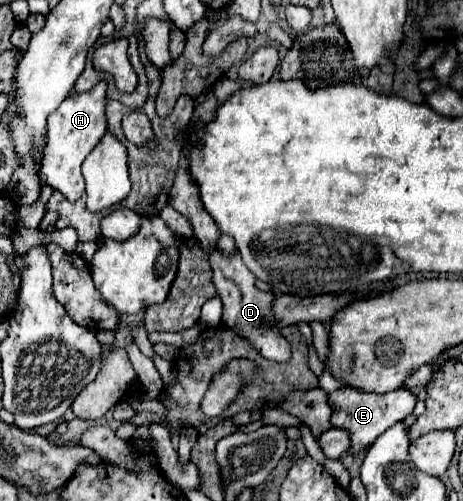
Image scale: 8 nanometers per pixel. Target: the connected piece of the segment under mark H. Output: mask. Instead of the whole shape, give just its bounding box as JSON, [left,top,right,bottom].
[42,80,108,202]

